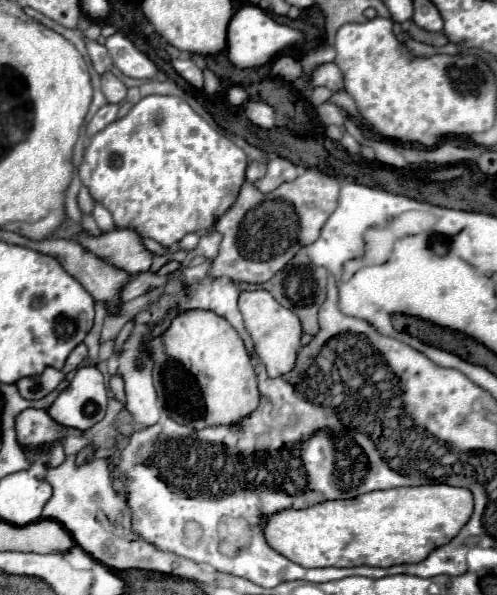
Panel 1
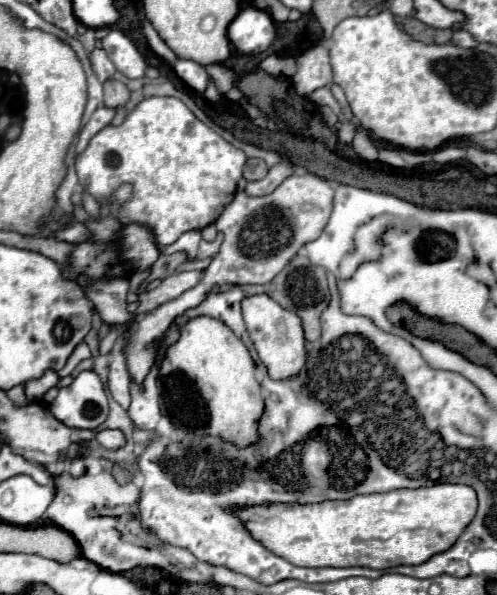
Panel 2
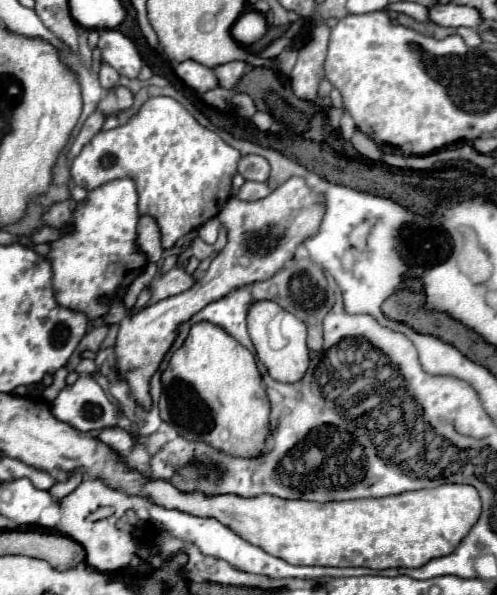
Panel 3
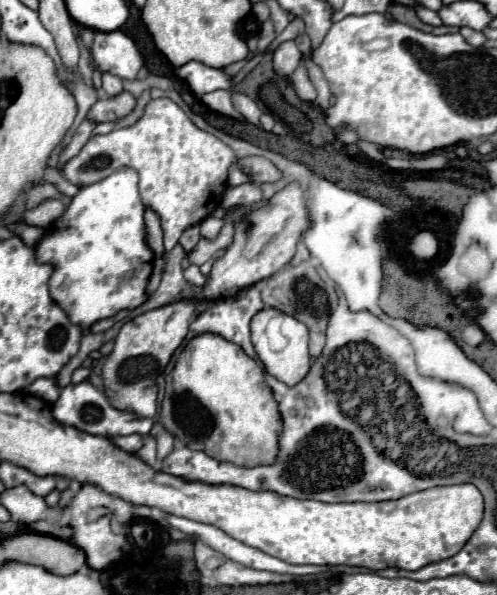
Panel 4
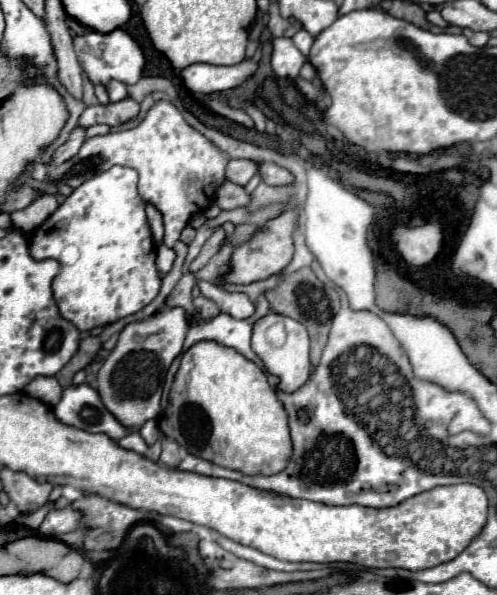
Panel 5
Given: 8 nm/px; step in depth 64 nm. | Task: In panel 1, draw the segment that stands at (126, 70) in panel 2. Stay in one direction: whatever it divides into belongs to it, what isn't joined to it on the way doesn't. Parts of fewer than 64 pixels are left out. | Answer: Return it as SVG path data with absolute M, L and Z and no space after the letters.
M116 32L116 34L108 36L104 46L112 54L114 66L124 76L130 76L130 78L148 78L148 80L156 78L158 68L154 66L154 62L146 54L142 54L124 34Z

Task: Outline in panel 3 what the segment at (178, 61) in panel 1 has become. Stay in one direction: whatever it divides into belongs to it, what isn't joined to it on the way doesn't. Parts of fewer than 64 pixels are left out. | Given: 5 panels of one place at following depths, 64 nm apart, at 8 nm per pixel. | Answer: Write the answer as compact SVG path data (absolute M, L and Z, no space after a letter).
M194 60L180 62L180 64L176 66L176 74L178 74L192 90L196 90L196 94L204 94L204 92L214 90L214 88L220 86L216 74L214 74L210 68L202 66L202 64L194 62Z

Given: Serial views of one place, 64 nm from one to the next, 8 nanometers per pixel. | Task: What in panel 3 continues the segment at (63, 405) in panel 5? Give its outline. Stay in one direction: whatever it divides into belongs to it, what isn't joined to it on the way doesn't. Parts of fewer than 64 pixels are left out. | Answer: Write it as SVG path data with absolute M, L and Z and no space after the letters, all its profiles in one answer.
M80 376L72 386L66 386L58 396L56 400L52 402L52 414L74 426L76 430L82 430L82 432L92 432L92 430L104 430L104 428L120 428L120 430L126 430L126 432L132 432L134 426L132 426L132 420L118 408L114 406L108 396L104 394L104 390L98 386L98 382L92 378L92 376Z

